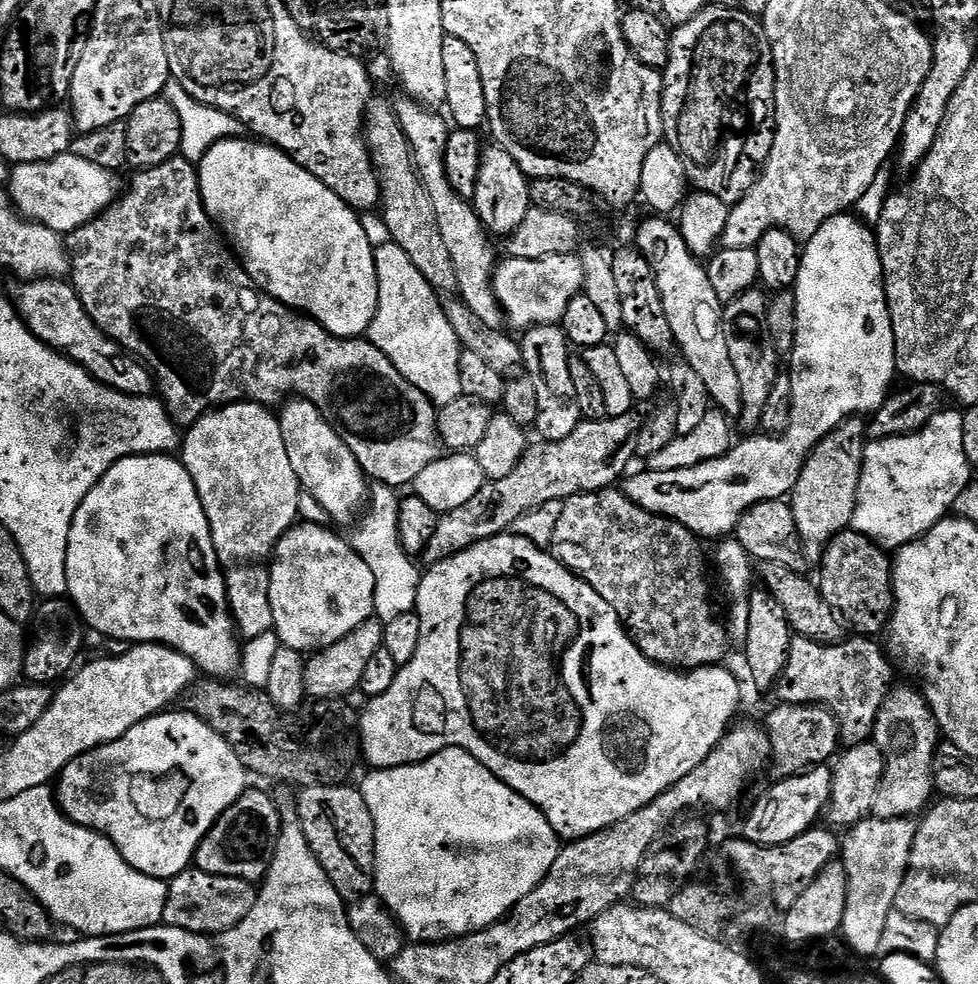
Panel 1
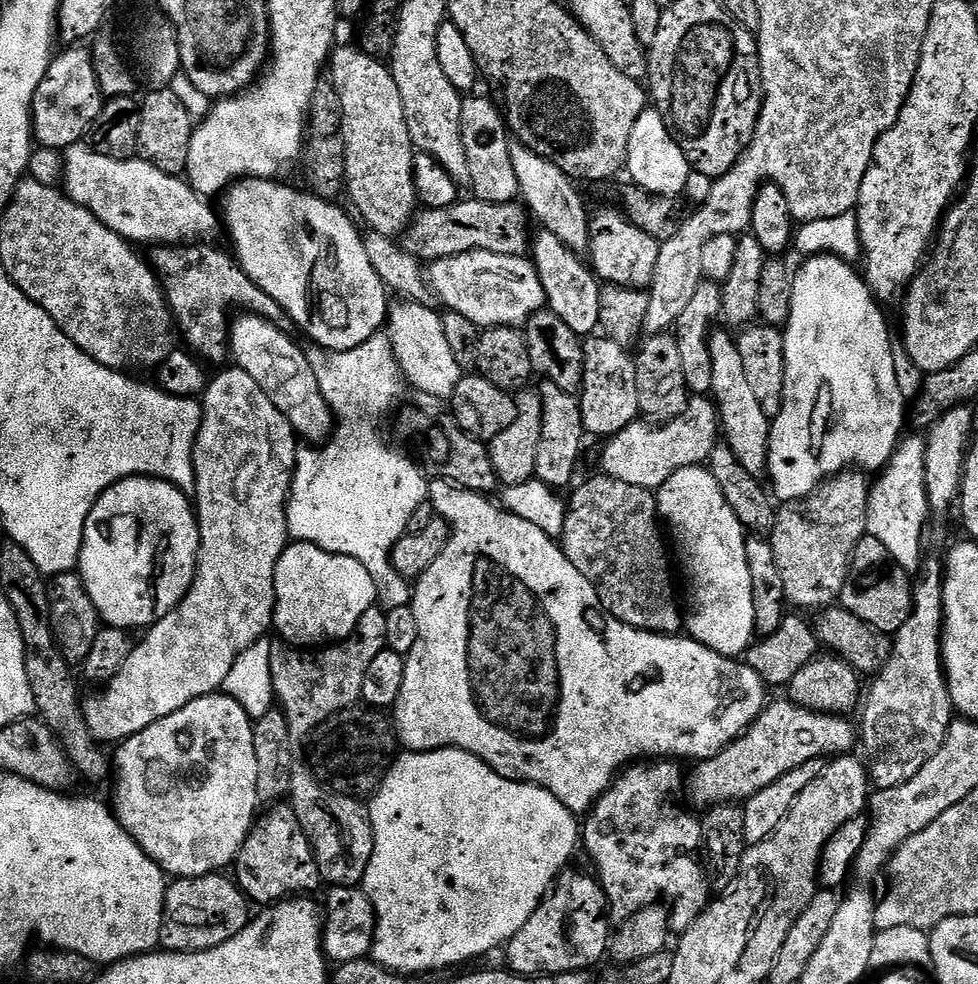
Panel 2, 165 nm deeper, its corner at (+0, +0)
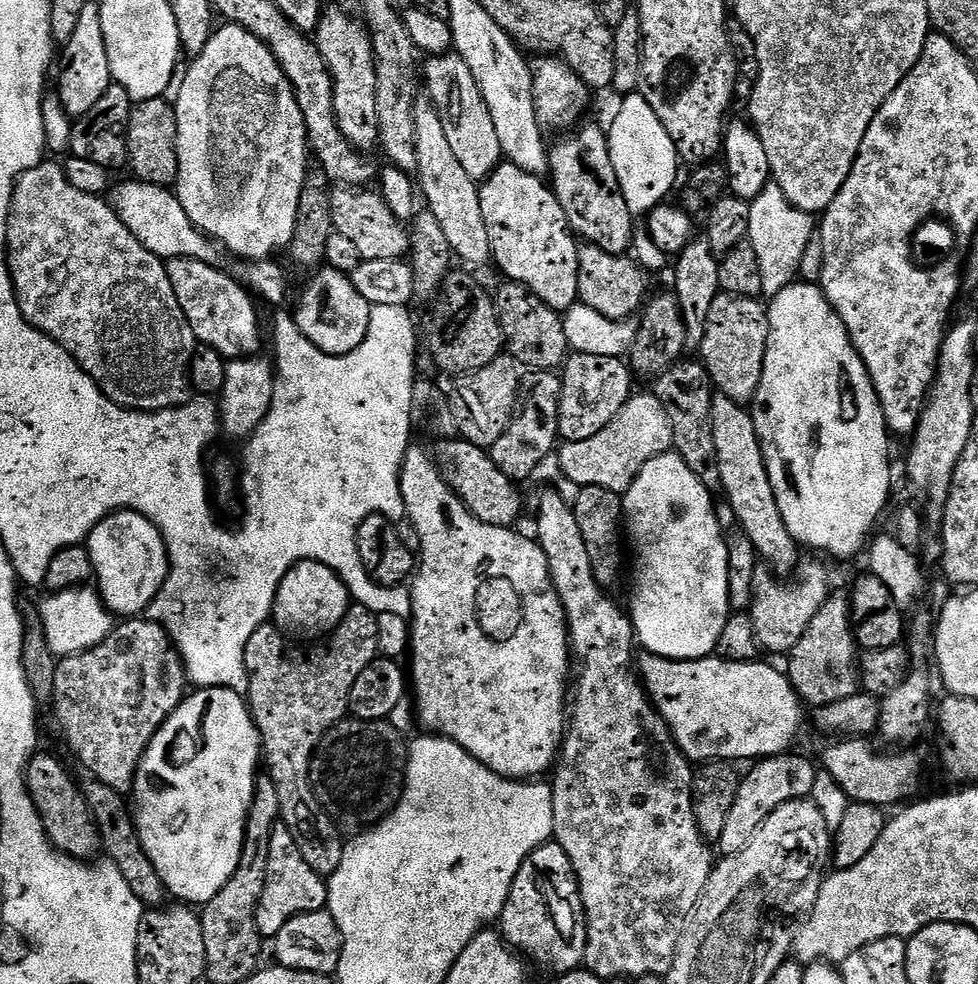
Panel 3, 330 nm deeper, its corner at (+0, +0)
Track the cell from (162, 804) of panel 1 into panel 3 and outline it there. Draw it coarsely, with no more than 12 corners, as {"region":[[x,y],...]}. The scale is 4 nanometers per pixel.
{"region":[[201,688],[146,744],[134,819],[160,881],[209,904],[240,865],[262,741]]}

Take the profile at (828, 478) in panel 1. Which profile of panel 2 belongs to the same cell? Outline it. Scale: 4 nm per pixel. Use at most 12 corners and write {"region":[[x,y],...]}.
{"region":[[845,470],[775,513],[791,607],[840,599],[870,488]]}

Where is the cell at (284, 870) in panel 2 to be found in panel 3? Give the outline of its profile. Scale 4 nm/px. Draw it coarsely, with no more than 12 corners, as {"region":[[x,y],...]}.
{"region":[[277,822],[256,907],[261,937],[304,912],[323,912],[328,889]]}

